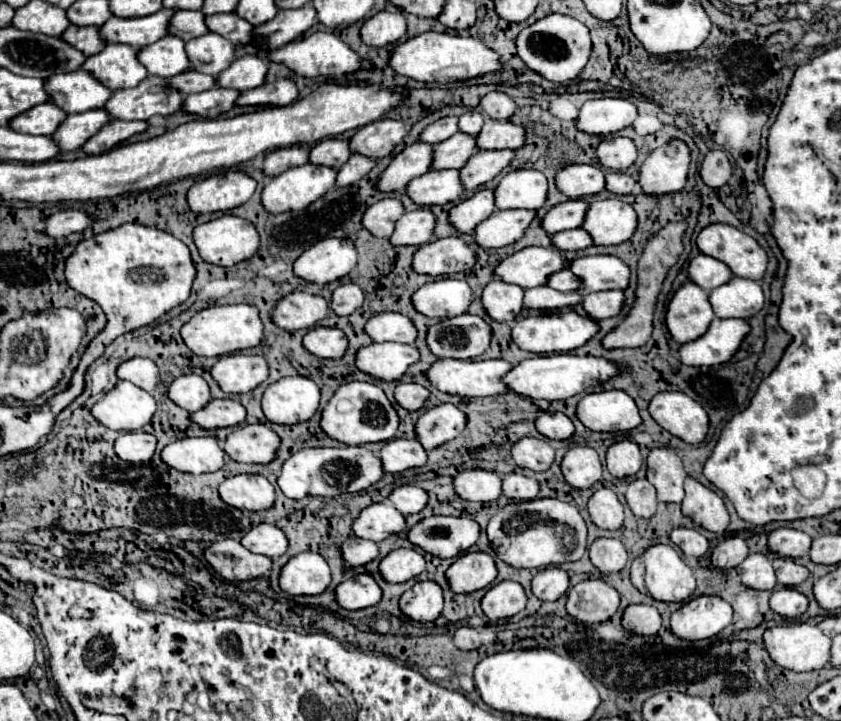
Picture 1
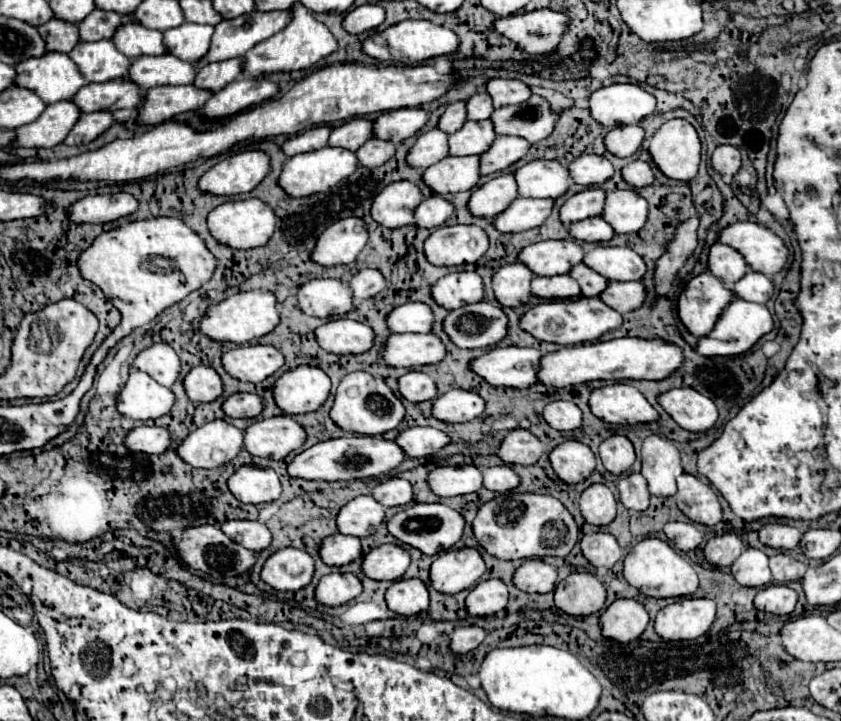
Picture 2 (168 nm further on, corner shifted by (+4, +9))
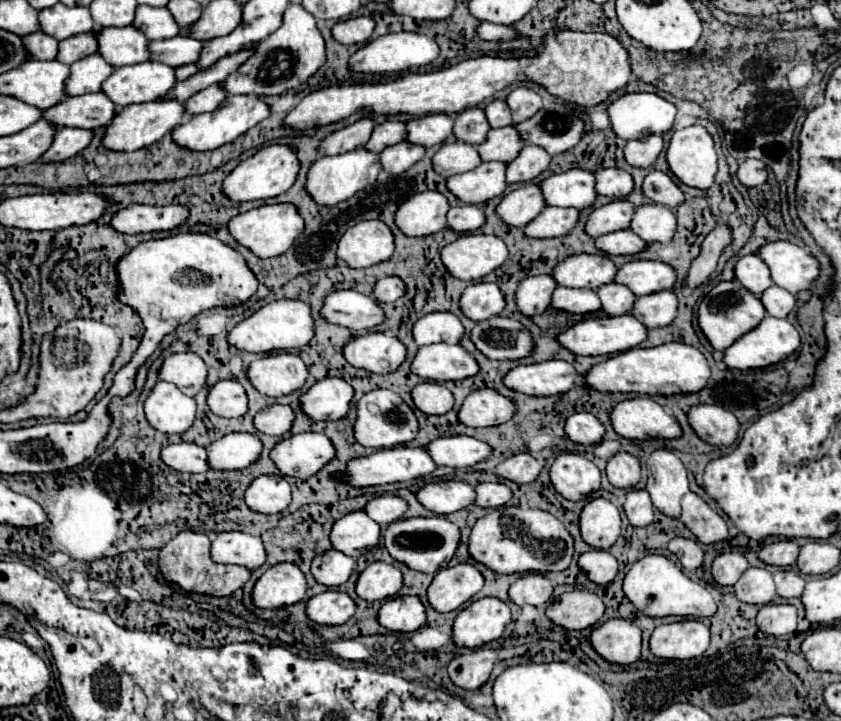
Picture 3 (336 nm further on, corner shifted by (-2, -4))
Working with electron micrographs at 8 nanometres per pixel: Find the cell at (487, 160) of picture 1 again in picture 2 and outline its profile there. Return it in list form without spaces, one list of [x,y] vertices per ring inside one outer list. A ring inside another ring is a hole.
[[[497,136],[491,144],[491,150],[485,150],[481,154],[479,162],[479,174],[487,176],[499,170],[505,170],[507,166],[521,160],[529,150],[529,142],[517,136]]]

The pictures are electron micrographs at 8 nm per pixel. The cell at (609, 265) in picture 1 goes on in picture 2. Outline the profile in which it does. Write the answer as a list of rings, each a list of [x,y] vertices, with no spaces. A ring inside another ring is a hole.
[[[597,246],[585,254],[583,262],[597,274],[603,274],[611,282],[613,280],[619,280],[619,282],[641,280],[645,274],[643,258],[631,248]]]

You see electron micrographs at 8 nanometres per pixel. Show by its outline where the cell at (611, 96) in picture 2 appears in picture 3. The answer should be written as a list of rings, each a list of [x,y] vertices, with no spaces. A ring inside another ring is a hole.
[[[629,93],[609,105],[613,131],[621,139],[641,139],[673,127],[677,107],[655,93]]]

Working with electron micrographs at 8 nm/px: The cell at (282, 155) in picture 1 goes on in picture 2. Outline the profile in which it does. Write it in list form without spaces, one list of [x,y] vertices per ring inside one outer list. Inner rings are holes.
[[[327,126],[305,130],[305,132],[297,134],[297,136],[287,138],[281,144],[281,150],[283,150],[285,156],[295,156],[295,154],[301,154],[301,152],[311,152],[311,150],[325,148],[329,132],[331,132],[331,128],[327,128]]]

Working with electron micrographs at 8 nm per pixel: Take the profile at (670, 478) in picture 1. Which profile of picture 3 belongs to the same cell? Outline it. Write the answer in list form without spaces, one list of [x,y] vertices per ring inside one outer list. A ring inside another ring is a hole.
[[[657,449],[647,459],[647,471],[649,471],[647,493],[651,495],[653,507],[659,509],[667,517],[679,517],[681,515],[681,497],[689,491],[687,469],[681,463],[681,459],[673,451],[669,451],[669,449]]]

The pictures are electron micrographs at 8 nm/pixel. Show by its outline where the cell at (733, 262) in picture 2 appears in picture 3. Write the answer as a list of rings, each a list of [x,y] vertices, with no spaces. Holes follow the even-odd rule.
[[[759,255],[741,257],[735,265],[735,279],[739,279],[743,283],[743,287],[747,287],[757,297],[773,285],[773,279],[769,275],[769,267],[761,261]]]

